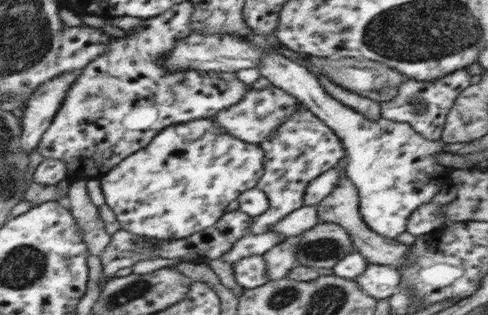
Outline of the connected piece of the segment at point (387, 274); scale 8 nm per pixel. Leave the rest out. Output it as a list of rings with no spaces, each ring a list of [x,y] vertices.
[[[371,263],[361,276],[353,280],[361,287],[361,290],[365,290],[375,299],[389,299],[400,285],[401,272],[394,266]]]

